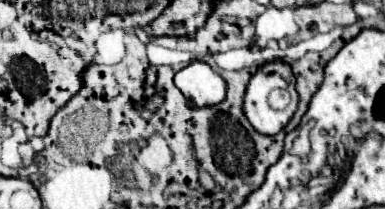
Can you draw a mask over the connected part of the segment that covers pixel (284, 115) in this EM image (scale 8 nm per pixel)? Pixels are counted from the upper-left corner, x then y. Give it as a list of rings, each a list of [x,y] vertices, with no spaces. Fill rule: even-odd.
[[[258,69],[256,75],[250,79],[244,97],[244,115],[252,123],[252,127],[262,135],[276,135],[286,127],[298,107],[298,93],[294,83],[288,83],[280,73]],[[272,89],[286,89],[290,93],[290,103],[286,109],[276,111],[268,103],[268,93]]]

